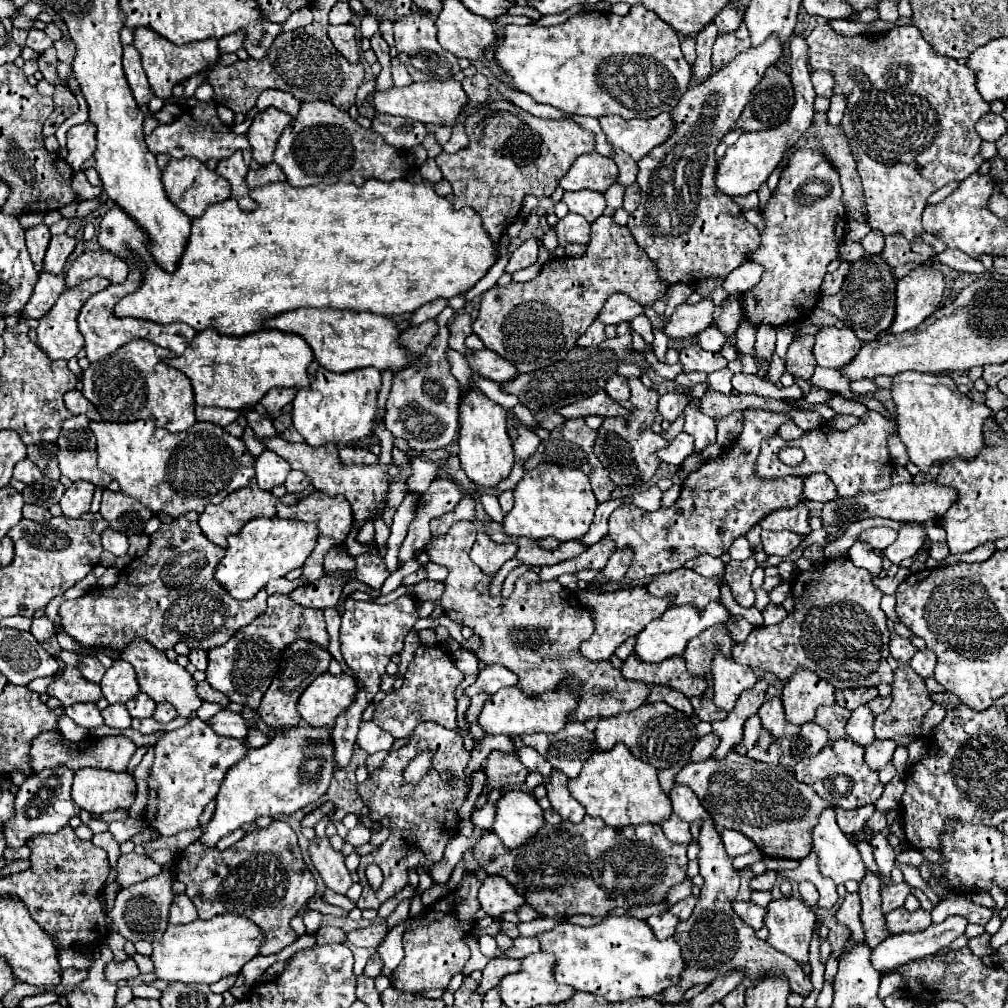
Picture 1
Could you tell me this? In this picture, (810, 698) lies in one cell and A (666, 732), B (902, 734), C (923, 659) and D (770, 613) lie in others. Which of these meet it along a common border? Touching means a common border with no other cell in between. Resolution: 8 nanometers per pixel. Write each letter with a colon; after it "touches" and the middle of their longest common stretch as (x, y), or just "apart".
A: apart
B: apart
C: apart
D: apart

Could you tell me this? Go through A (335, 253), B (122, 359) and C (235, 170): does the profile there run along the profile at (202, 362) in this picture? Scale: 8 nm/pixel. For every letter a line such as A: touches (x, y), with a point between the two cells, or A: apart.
A: touches (228, 335)
B: touches (184, 373)
C: apart

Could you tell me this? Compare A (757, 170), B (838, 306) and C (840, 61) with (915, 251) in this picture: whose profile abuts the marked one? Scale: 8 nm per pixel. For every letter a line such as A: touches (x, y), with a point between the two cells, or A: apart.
A: apart
B: touches (888, 265)
C: touches (903, 236)

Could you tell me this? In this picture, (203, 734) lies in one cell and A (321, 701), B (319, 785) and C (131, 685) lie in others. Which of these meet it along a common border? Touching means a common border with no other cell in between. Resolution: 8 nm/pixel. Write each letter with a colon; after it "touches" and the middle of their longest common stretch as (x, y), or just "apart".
A: apart
B: touches (226, 772)
C: apart

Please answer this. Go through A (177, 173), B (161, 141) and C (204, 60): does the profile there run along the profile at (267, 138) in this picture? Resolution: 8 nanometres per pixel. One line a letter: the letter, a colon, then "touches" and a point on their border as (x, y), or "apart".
A: apart
B: touches (250, 145)
C: apart

